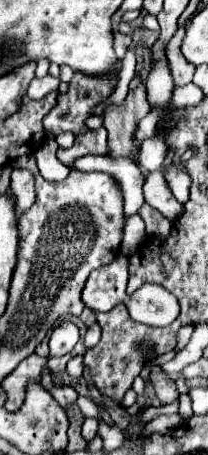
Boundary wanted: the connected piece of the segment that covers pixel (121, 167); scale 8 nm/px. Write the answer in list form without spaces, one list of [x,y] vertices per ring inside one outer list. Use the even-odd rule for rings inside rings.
[[[85,155],[77,159],[71,169],[77,171],[103,171],[121,183],[123,199],[125,199],[125,217],[139,211],[145,203],[143,185],[145,173],[139,169],[135,161],[129,157],[99,157],[99,155]]]

